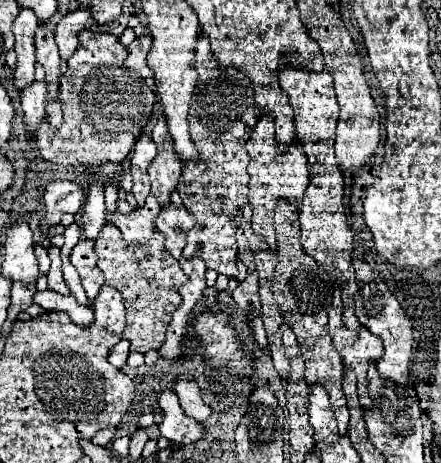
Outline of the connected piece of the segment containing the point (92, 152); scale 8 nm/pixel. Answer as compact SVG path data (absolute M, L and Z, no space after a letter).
M82 30L78 34L78 48L72 58L68 58L68 72L66 76L60 78L60 88L58 88L58 102L64 112L64 122L60 130L54 130L48 120L44 118L34 134L34 142L38 146L38 152L44 160L62 164L62 166L98 166L106 160L112 162L122 162L134 148L134 142L138 140L140 132L146 128L152 110L154 110L154 90L136 74L134 70L128 70L124 66L124 58L128 56L126 48L120 44L120 40L112 34L102 34L102 32L90 32Z

